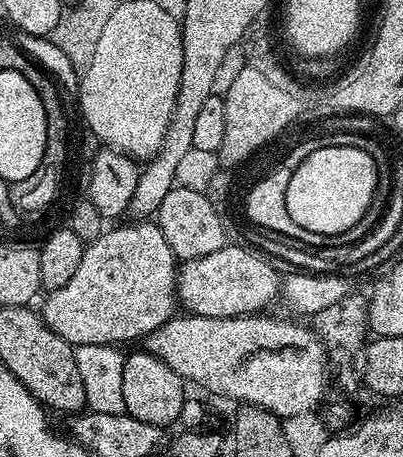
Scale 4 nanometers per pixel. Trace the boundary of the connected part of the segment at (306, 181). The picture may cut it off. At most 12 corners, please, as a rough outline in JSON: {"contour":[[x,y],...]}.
{"contour":[[351,145],[292,168],[285,207],[307,229],[347,229],[375,169]]}

